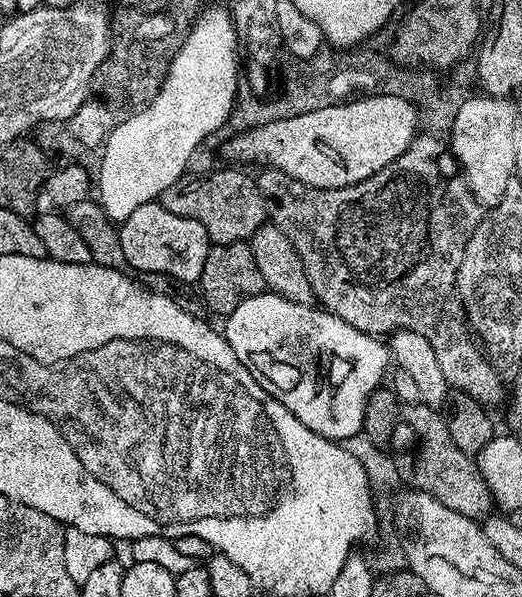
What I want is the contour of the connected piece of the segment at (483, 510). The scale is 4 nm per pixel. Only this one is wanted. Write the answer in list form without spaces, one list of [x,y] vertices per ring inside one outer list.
[[[425,402],[405,405],[401,409],[401,421],[412,430],[414,437],[420,441],[420,454],[424,457],[424,470],[420,470],[416,474],[415,489],[422,490],[434,496],[442,504],[446,504],[446,508],[450,508],[454,512],[458,512],[462,516],[473,520],[484,520],[493,513],[494,503],[490,496],[490,488],[486,488],[486,480],[482,480],[482,472],[478,468],[478,464],[470,455],[466,455],[454,444],[451,439],[450,428],[448,427],[448,418],[434,406],[427,406]]]

